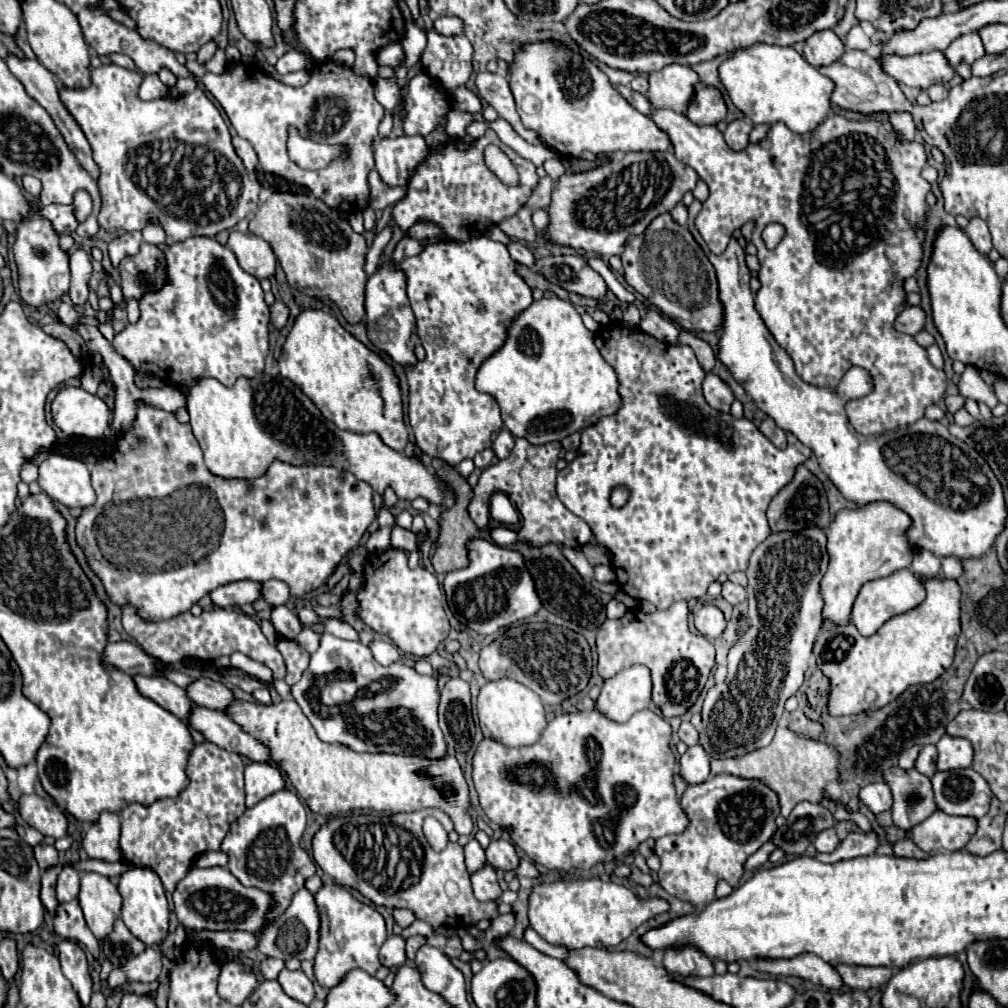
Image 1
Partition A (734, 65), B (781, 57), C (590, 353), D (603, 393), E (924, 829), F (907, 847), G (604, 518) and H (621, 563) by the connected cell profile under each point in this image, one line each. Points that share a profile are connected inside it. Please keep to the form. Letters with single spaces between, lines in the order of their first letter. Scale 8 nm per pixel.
A B
C D
E
F
G H

